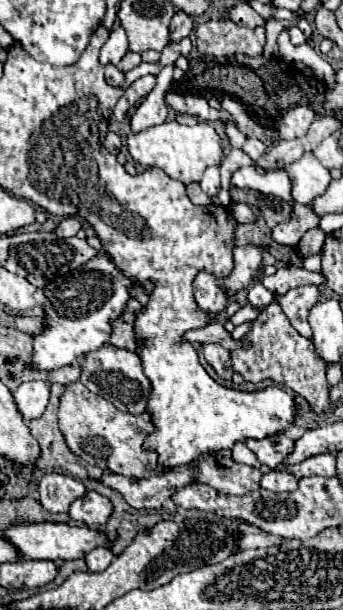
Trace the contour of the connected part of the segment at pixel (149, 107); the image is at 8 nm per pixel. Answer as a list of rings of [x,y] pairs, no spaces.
[[[168,65],[164,67],[158,74],[158,83],[154,87],[154,91],[150,95],[146,95],[146,99],[140,103],[140,107],[136,109],[136,113],[130,119],[130,127],[134,133],[144,131],[148,127],[154,125],[162,125],[168,117],[168,107],[166,107],[165,95],[166,89],[172,83],[172,71],[174,67]]]

